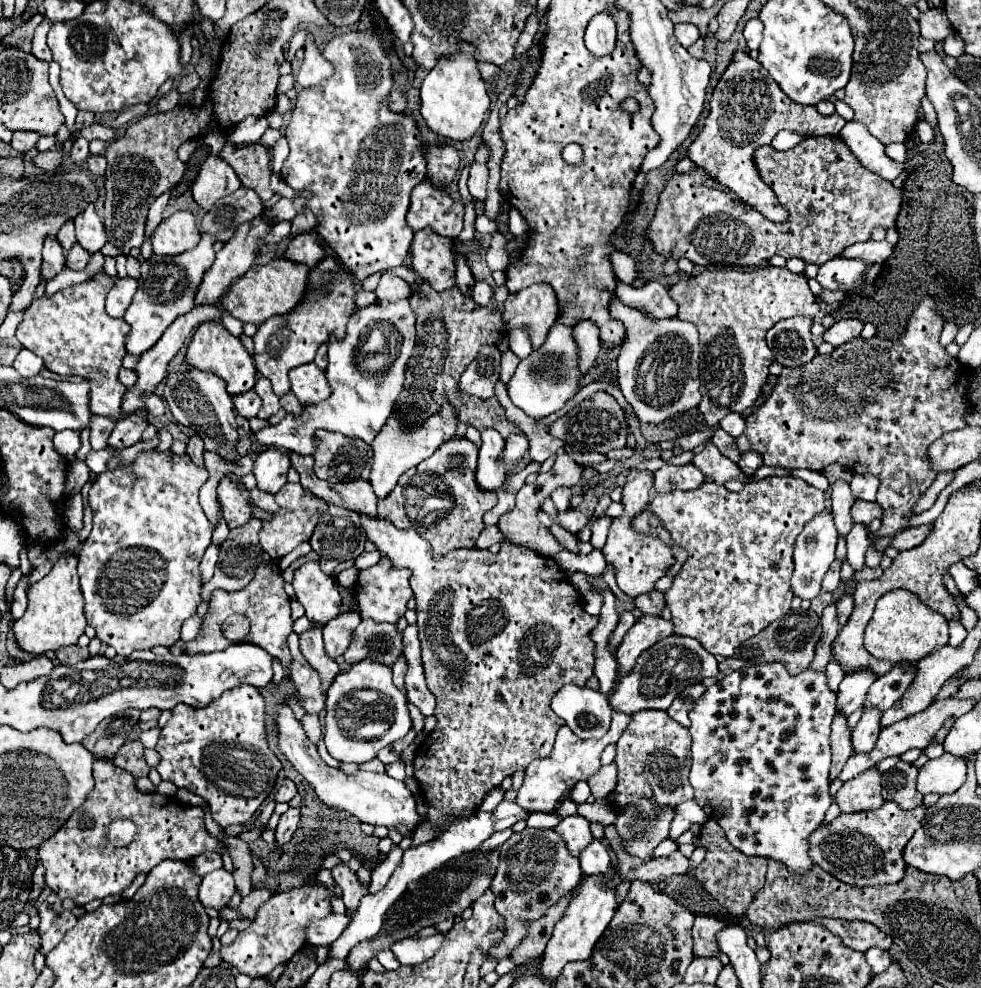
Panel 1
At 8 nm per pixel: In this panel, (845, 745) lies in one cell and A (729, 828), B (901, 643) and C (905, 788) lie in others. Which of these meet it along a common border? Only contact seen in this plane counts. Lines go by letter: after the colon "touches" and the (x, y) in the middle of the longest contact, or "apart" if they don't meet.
A: touches (830, 749)
B: apart
C: apart

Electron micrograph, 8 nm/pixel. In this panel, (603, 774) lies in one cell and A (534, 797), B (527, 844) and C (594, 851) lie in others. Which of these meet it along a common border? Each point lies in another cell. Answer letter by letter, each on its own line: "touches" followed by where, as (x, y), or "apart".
A: touches (594, 773)
B: apart
C: apart

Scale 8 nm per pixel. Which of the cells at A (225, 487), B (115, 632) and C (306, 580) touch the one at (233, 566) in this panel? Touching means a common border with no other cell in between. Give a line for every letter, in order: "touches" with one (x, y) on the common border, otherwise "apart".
A: touches (243, 524)
B: touches (200, 594)
C: apart

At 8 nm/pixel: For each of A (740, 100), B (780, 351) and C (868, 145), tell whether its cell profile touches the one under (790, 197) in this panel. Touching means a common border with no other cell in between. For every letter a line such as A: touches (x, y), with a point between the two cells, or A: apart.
A: touches (744, 201)
B: apart
C: touches (861, 162)

